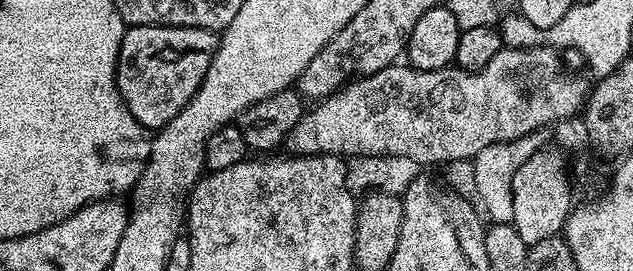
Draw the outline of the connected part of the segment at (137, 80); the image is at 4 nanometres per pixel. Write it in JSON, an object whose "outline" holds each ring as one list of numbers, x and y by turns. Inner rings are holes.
{"outline":[[133,27,123,32,119,59,115,62,115,86,125,101,129,113,148,129,164,127,197,93,205,77,211,56,215,54,217,39,214,34,200,27]]}

